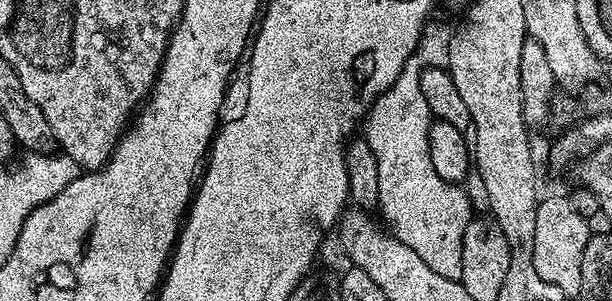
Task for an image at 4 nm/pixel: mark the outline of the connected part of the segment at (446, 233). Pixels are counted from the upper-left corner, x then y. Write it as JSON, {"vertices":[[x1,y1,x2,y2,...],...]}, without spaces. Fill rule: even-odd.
{"vertices":[[430,21,425,24,421,45,407,61,403,73,382,95,378,95,368,115,363,120,363,137,375,153,379,165,377,202,379,211,385,214,392,234,407,245,435,273,448,279,460,280,463,269,463,233,475,211,469,204,469,195,464,186,448,183,435,173,431,165,429,129,431,116,427,97,423,97,421,72,430,65,442,62,448,56,449,42,453,36,451,27,445,23]]}

